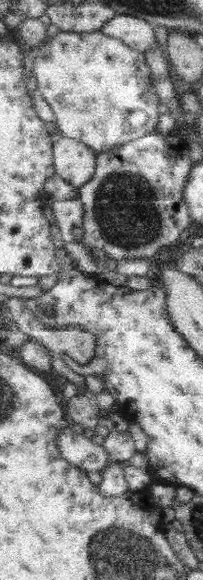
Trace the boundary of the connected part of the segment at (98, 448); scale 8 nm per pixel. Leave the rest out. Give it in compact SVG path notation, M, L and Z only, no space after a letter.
M71 425L60 432L60 442L64 457L85 471L103 473L113 462L104 444L97 444L83 433L77 434Z

